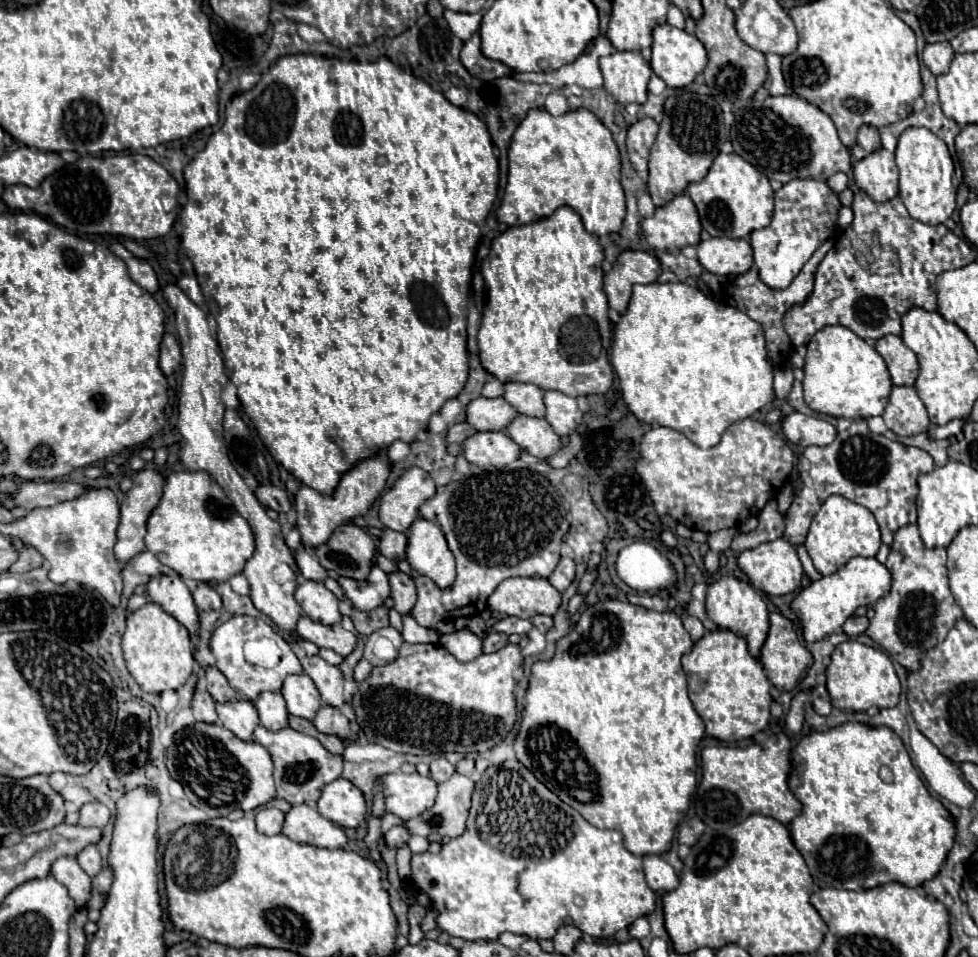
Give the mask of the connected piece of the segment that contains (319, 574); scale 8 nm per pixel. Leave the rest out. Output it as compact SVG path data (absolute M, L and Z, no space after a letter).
M300 546L296 550L296 562L298 562L298 570L304 578L316 580L316 582L324 582L328 578L326 568L318 562L318 556L312 550L308 552L304 546Z

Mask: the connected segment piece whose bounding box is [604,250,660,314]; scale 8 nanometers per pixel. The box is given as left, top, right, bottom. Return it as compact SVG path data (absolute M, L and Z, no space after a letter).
M626 250L614 262L612 272L604 276L604 292L610 308L624 314L632 296L634 284L650 284L660 276L660 264L656 256L640 250Z

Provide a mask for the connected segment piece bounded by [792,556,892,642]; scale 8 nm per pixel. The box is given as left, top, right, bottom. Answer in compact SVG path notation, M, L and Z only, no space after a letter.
M862 556L852 558L836 574L812 582L792 602L792 610L800 616L804 626L804 640L816 642L834 634L834 630L838 630L854 614L858 606L872 606L876 600L888 596L890 588L892 588L890 568L878 562L876 558L862 558Z

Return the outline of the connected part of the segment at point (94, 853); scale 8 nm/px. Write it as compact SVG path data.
M88 844L78 856L76 856L78 864L82 866L82 870L88 874L88 876L94 876L98 874L98 870L102 870L102 858L100 858L100 852L98 852L98 846L96 844Z

